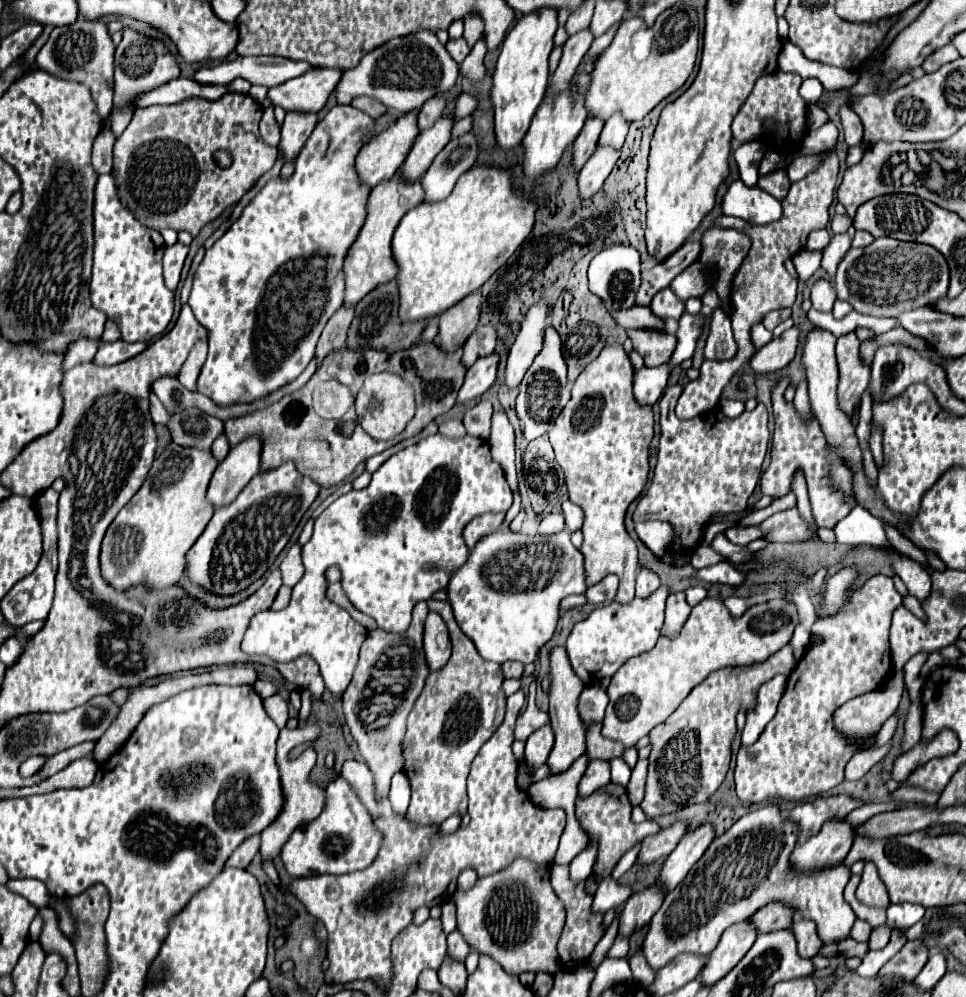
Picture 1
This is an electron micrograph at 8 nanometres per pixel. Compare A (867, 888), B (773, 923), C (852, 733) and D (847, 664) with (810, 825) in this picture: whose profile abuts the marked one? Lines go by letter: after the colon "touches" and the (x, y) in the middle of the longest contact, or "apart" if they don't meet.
A: apart
B: apart
C: apart
D: touches (810, 798)

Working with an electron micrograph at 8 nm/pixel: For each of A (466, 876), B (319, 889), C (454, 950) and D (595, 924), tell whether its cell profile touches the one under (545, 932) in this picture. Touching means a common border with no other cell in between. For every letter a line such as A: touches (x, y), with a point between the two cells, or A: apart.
A: touches (468, 888)
B: touches (512, 862)
C: touches (464, 939)
D: touches (565, 916)

